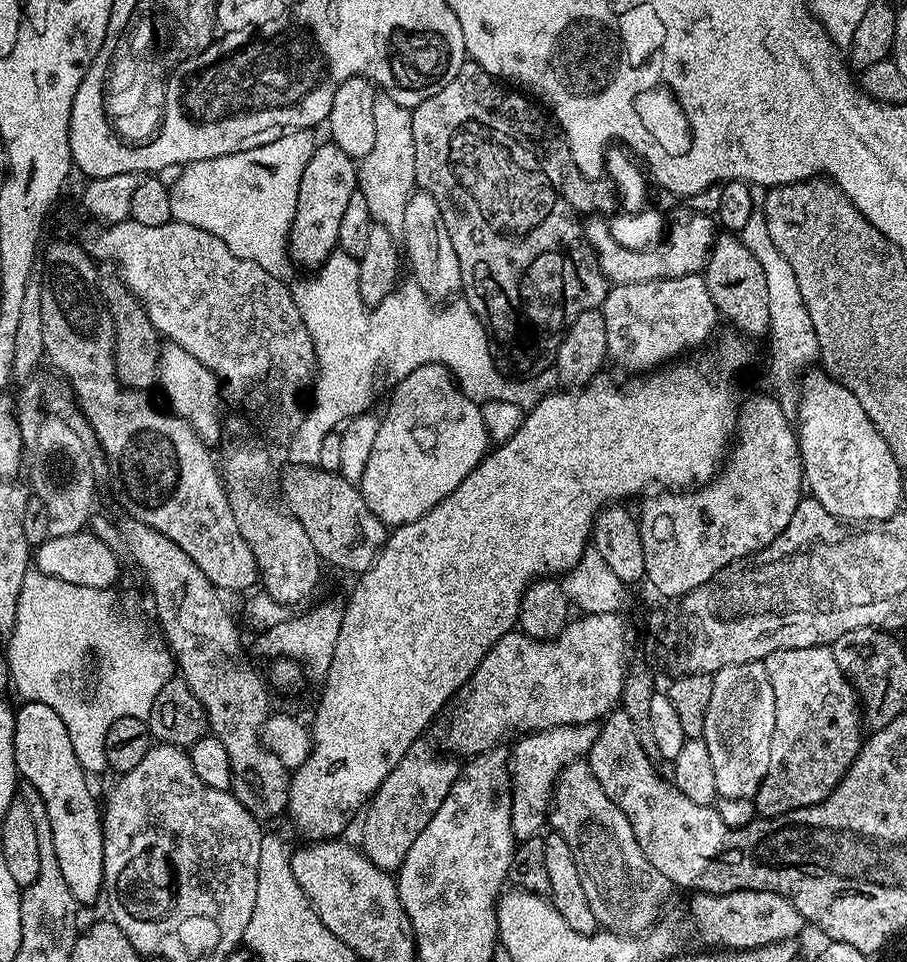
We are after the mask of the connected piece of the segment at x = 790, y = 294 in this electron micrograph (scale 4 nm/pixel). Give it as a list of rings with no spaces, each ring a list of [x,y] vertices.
[[[754,208],[749,221],[740,233],[741,240],[748,250],[762,265],[766,275],[766,290],[769,291],[770,326],[768,348],[770,350],[770,362],[764,378],[763,393],[768,395],[782,408],[788,419],[795,419],[797,408],[800,405],[800,378],[804,371],[819,359],[820,347],[810,320],[809,311],[802,302],[801,292],[798,290],[798,280],[790,262],[778,250],[778,246],[771,241],[770,230],[767,229],[766,218],[763,209]]]

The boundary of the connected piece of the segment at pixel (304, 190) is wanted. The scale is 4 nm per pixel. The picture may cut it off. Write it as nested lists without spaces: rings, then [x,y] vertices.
[[[331,142],[317,143],[306,170],[302,170],[302,182],[298,186],[298,206],[294,210],[292,229],[288,231],[288,255],[293,265],[301,264],[304,270],[315,270],[338,248],[338,225],[350,194],[358,190],[358,164],[346,150]]]

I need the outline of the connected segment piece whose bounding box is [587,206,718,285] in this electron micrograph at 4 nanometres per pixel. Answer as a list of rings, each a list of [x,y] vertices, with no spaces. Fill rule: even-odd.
[[[689,206],[676,208],[667,221],[667,231],[664,239],[646,249],[627,249],[620,246],[609,232],[609,223],[603,219],[590,219],[588,227],[589,244],[596,252],[598,272],[605,281],[617,284],[641,284],[655,280],[669,280],[700,274],[704,271],[704,263],[712,249],[712,242],[718,235],[717,225],[711,215],[695,212]],[[713,224],[713,225],[712,225]]]

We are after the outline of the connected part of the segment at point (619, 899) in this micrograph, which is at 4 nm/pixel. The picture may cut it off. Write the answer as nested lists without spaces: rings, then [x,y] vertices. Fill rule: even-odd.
[[[581,758],[566,765],[556,779],[556,791],[550,809],[550,828],[555,835],[563,838],[574,854],[574,862],[582,878],[582,890],[586,890],[586,902],[590,902],[590,910],[594,910],[597,925],[601,929],[615,930],[621,934],[647,932],[650,927],[648,916],[655,914],[656,907],[667,898],[668,891],[673,891],[674,885],[658,874],[654,866],[650,866],[646,854],[642,854],[642,846],[638,846],[638,838],[634,838],[634,830],[626,814],[622,814],[622,810],[610,802],[606,790],[598,786],[598,778],[594,778],[587,759]]]

